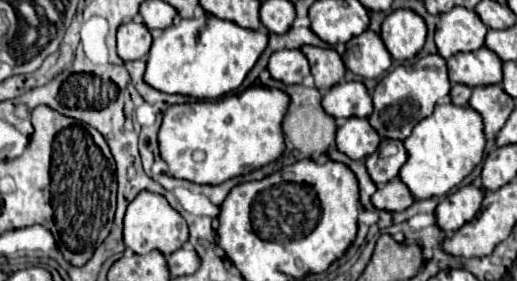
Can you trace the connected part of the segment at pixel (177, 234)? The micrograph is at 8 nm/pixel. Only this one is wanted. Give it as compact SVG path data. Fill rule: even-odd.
M142 190L126 208L124 214L124 244L134 254L148 254L152 250L162 252L164 256L170 256L174 250L182 248L188 242L188 226L186 220L166 202L164 196L152 194L148 190Z

